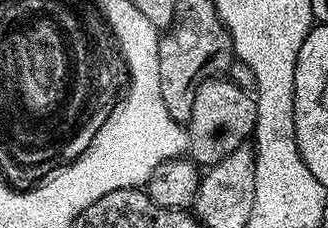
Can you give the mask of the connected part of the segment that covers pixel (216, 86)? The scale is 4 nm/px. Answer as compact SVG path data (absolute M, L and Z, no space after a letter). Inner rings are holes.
M225 77L204 81L197 88L192 103L192 119L186 124L190 158L201 167L221 162L244 146L256 128L257 117L257 101L250 92Z

